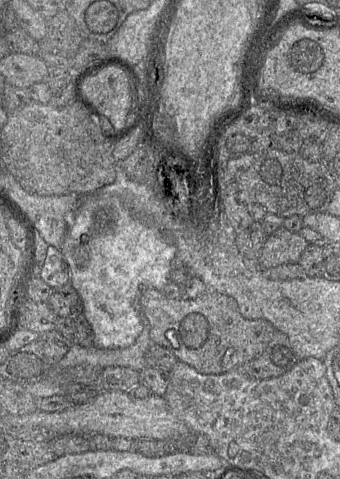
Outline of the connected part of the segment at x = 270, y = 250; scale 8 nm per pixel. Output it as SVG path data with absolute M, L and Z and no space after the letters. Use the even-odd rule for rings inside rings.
M280 227L268 235L257 259L261 269L298 263L309 242L300 234Z

